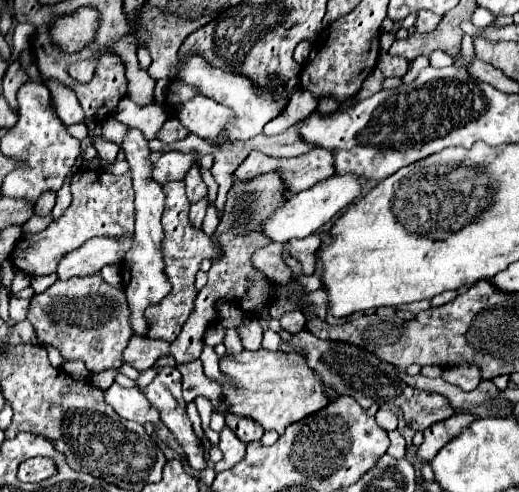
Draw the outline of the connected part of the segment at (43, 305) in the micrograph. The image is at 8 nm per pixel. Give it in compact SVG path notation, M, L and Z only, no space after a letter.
M95 272L89 276L69 278L67 282L55 282L43 294L33 296L27 320L35 326L35 332L37 332L37 338L41 340L41 344L55 346L63 358L83 360L87 364L89 372L95 374L95 372L103 372L109 368L121 368L123 366L123 350L127 348L131 336L135 334L131 328L129 316L131 316L131 308L127 304L125 292L121 288L109 286L101 278L101 272Z

